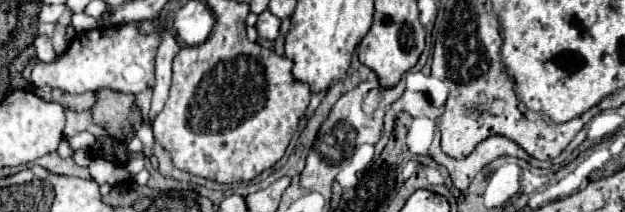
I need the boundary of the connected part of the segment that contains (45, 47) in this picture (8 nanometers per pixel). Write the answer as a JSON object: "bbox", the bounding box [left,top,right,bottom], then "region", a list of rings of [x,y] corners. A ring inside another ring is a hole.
{"bbox":[33,34,55,62],"region":[[[37,34],[35,36],[35,42],[33,42],[35,50],[37,50],[37,58],[41,62],[55,62],[55,52],[53,52],[53,46],[51,46],[51,40],[43,34]]]}

